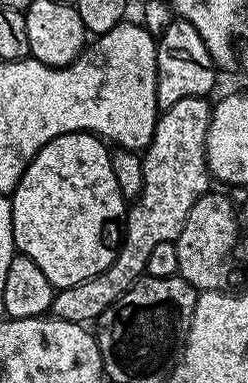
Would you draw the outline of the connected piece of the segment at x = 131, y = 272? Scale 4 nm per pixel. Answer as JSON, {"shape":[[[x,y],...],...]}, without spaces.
{"shape":[[[183,97],[183,101],[171,105],[171,109],[158,114],[155,133],[141,155],[143,189],[139,193],[139,197],[128,204],[123,224],[121,248],[117,251],[115,261],[111,261],[111,265],[107,265],[107,269],[103,269],[103,273],[91,277],[86,283],[60,288],[53,296],[51,308],[52,314],[56,318],[82,325],[92,324],[116,299],[123,297],[123,293],[127,289],[131,289],[131,285],[135,285],[138,279],[145,275],[147,261],[162,241],[177,240],[187,221],[187,213],[191,213],[191,205],[195,205],[195,201],[199,201],[199,197],[203,197],[210,190],[211,176],[207,165],[205,142],[207,141],[207,129],[211,125],[212,112],[213,108],[208,98]]]}

